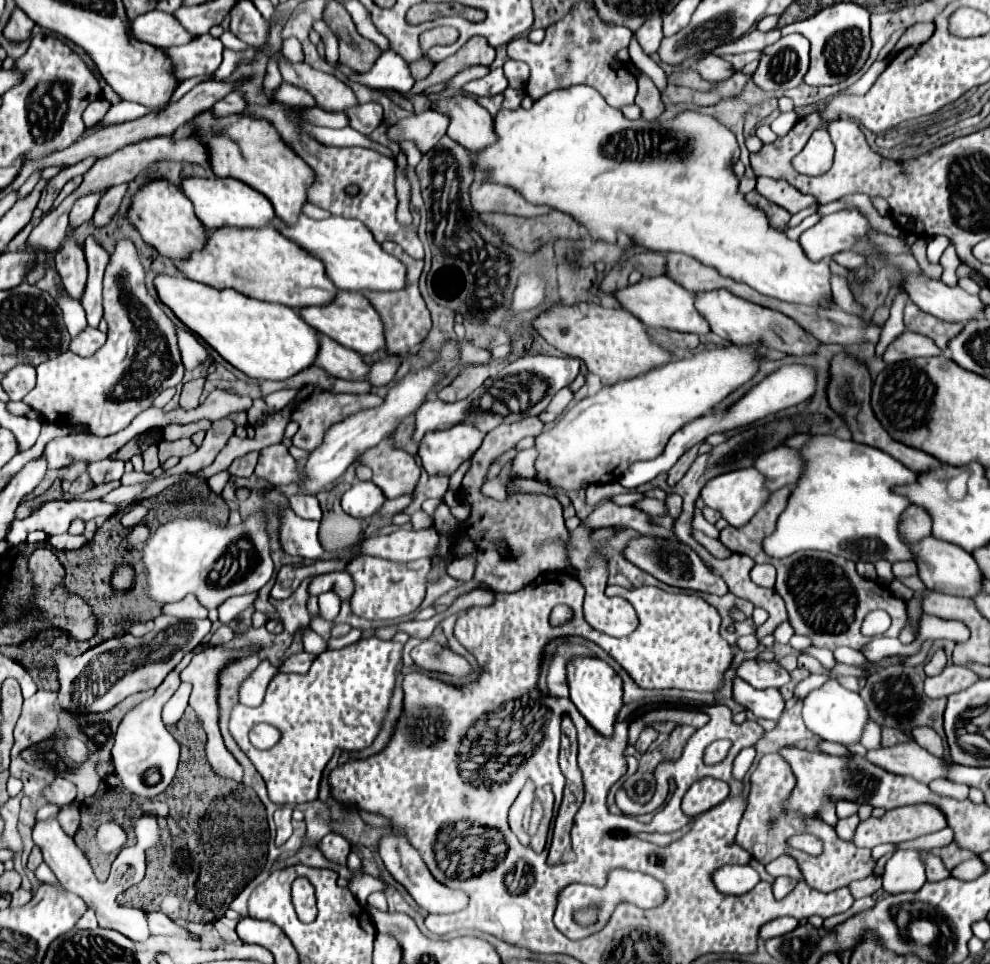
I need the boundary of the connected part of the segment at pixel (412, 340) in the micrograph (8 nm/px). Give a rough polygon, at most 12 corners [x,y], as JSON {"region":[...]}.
{"region":[[417,285],[367,295],[385,323],[389,353],[419,347],[431,317]]}

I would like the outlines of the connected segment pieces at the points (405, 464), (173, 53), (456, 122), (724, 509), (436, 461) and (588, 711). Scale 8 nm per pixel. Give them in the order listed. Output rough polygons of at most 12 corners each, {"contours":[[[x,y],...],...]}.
{"contours":[[[391,439],[359,463],[387,499],[413,493],[421,477],[415,457]],[[199,35],[165,49],[177,85],[219,67],[221,41]],[[471,97],[441,101],[447,133],[471,157],[499,139],[491,113]],[[755,467],[711,479],[701,497],[733,527],[769,501]],[[473,423],[431,431],[419,447],[429,475],[453,475],[483,443]],[[601,659],[567,667],[571,701],[597,733],[613,737],[621,677]]]}

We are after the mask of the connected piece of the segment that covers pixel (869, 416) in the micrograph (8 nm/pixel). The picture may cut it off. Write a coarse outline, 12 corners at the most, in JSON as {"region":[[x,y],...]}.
{"region":[[833,357],[827,389],[853,441],[889,453],[915,473],[941,461],[887,435],[869,405],[869,371]]}

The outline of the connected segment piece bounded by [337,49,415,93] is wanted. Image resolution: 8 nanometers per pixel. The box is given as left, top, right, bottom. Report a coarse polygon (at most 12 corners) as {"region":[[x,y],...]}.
{"region":[[391,49],[365,75],[339,65],[349,81],[405,93],[415,83],[409,63]]}

